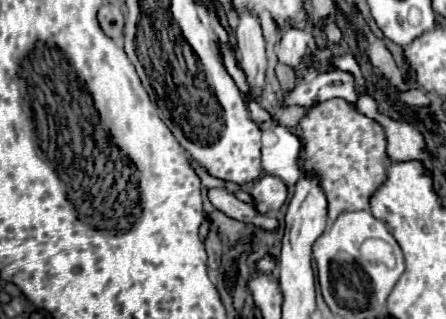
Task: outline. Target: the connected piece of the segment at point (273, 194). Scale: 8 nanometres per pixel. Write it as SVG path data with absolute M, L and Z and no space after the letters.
M261 176L253 188L251 194L255 198L255 208L261 214L267 214L269 210L279 210L287 200L287 184L277 176Z

